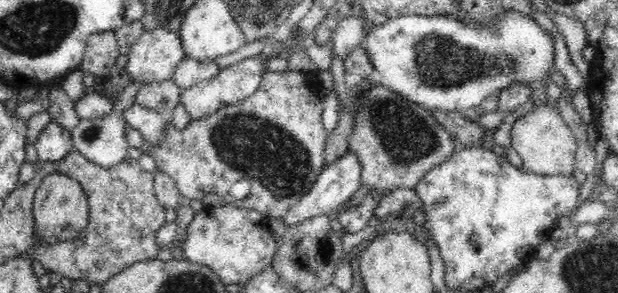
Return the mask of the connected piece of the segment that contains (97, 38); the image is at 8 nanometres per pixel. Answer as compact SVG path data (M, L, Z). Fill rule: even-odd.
M114 31L90 34L83 49L85 54L80 64L81 70L101 77L108 76L110 70L115 68L116 58L120 54Z

